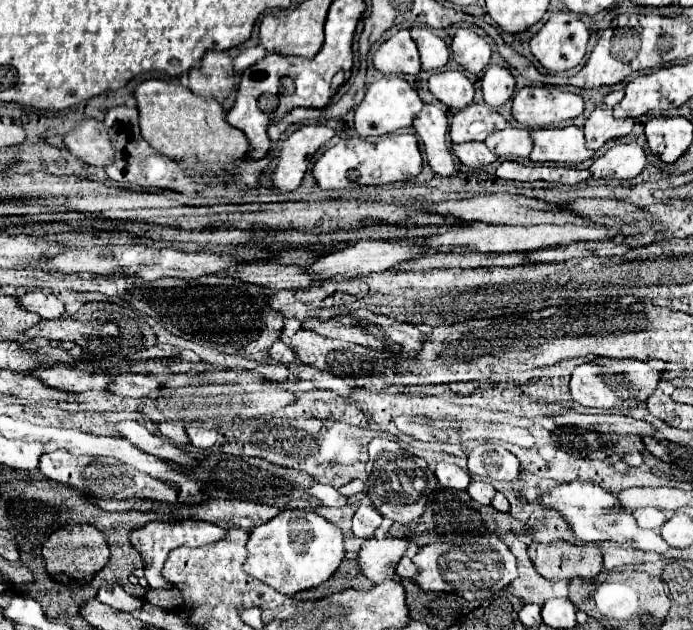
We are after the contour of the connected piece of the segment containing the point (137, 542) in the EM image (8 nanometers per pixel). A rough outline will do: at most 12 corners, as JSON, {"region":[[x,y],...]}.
{"region":[[205,521],[147,523],[131,533],[153,589],[169,589],[161,561],[180,546],[221,541]]}

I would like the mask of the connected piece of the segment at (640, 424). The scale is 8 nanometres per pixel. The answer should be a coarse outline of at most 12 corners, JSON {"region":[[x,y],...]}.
{"region":[[579,415],[555,417],[557,425],[575,425],[597,433],[653,435],[647,421],[627,415]]}

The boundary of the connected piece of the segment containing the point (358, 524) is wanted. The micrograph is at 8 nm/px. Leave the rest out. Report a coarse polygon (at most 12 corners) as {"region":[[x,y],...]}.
{"region":[[359,505],[353,533],[373,537],[383,517],[371,505]]}

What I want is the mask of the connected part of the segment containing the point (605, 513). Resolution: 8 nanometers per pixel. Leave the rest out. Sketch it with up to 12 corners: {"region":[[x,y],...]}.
{"region":[[591,481],[553,489],[541,505],[561,511],[577,539],[665,553],[652,530],[659,509],[615,509]]}

